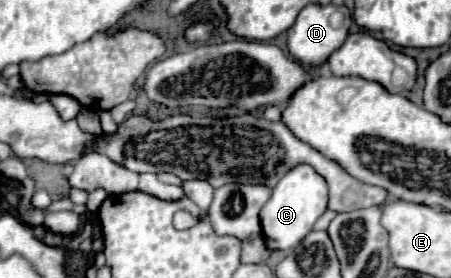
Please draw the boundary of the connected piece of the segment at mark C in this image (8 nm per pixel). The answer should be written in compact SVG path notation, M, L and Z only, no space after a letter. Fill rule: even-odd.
M294 166L288 170L280 182L274 186L272 196L268 198L266 206L260 212L262 230L268 240L270 250L292 250L298 246L306 234L312 230L314 222L324 214L328 202L328 186L326 180L312 168L312 166Z

